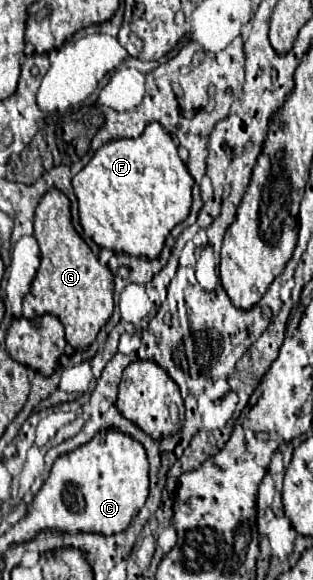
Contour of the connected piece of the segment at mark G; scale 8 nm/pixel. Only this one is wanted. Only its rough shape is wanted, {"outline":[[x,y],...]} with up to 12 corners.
{"outline":[[47,190],[35,210],[41,266],[23,298],[87,350],[113,314],[113,274]]}

